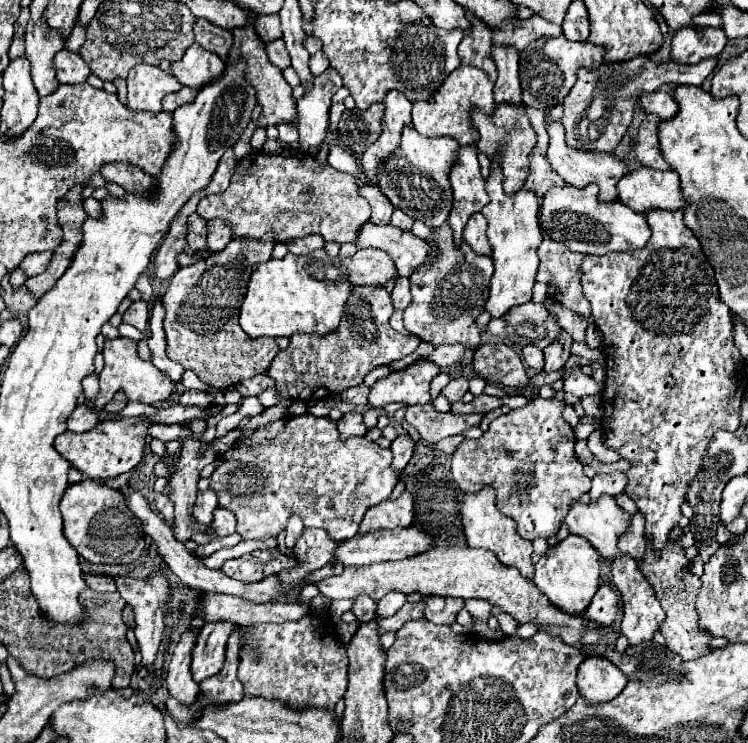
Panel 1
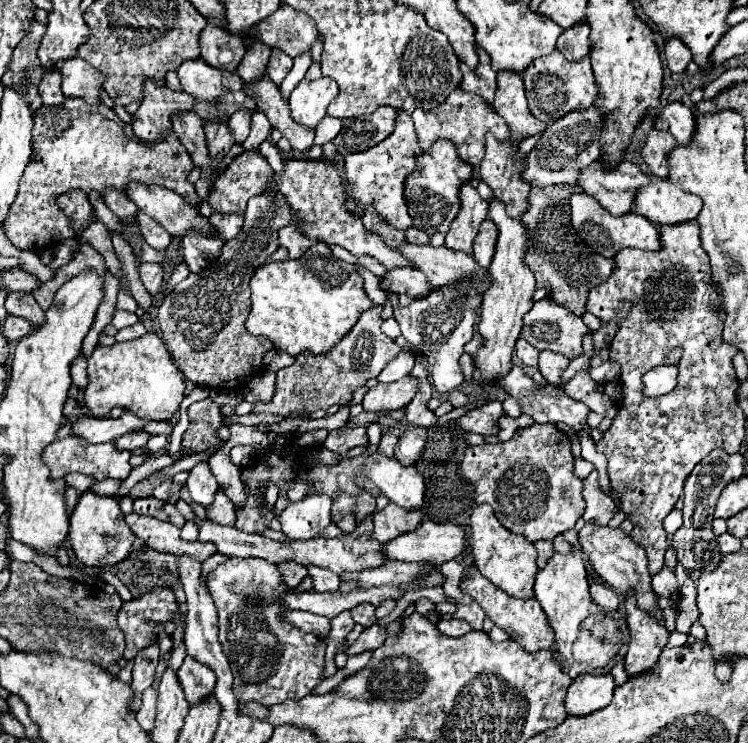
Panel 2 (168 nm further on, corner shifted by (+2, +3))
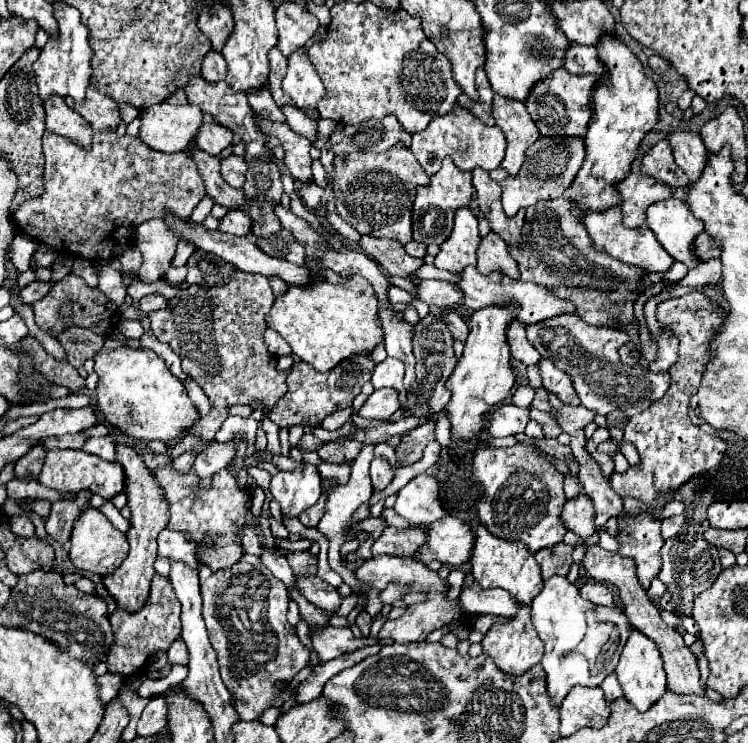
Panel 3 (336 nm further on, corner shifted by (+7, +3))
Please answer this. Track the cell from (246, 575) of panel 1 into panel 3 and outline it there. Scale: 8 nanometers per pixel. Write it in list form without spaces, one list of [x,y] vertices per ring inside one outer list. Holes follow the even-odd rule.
[[[240,562],[226,570],[210,570],[208,566],[200,566],[200,588],[204,598],[204,622],[210,634],[210,642],[218,654],[218,666],[226,688],[236,696],[236,712],[242,720],[256,720],[270,702],[282,692],[276,690],[276,682],[292,680],[306,664],[310,652],[300,644],[296,632],[292,632],[286,612],[288,612],[288,590],[278,582],[270,570],[262,564],[248,564]]]

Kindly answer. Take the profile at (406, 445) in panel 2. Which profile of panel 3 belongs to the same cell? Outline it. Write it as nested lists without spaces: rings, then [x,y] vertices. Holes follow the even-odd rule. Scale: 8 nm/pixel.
[[[428,420],[426,424],[410,430],[406,436],[402,436],[400,440],[400,446],[396,448],[396,456],[398,456],[398,462],[402,466],[408,466],[412,462],[418,462],[422,458],[422,450],[428,442],[436,440],[434,438],[434,422]]]

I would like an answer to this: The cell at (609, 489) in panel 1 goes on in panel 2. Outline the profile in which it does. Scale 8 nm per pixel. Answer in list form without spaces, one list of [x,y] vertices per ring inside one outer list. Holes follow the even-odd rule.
[[[595,470],[583,480],[583,498],[587,502],[587,510],[583,514],[585,522],[587,520],[595,520],[597,524],[605,526],[619,512],[619,508],[615,506],[613,498],[607,492],[601,490]]]

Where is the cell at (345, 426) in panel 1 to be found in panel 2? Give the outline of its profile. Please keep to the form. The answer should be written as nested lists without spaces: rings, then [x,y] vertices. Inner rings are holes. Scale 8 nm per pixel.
[[[343,426],[339,430],[329,432],[323,446],[335,454],[345,454],[347,450],[361,446],[361,444],[367,444],[367,428],[365,426],[355,426],[355,428]]]

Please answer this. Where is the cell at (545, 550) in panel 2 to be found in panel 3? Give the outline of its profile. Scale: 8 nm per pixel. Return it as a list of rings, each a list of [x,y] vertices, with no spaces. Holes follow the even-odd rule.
[[[562,542],[556,546],[550,546],[550,548],[538,550],[534,554],[534,558],[542,568],[542,578],[548,580],[552,576],[566,576],[570,566],[574,564],[572,552],[574,552],[574,546],[562,544]]]

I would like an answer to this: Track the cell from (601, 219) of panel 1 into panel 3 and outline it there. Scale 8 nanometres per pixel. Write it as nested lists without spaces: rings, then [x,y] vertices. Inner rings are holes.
[[[618,206],[608,208],[606,212],[588,212],[584,218],[584,226],[592,238],[592,244],[620,262],[638,266],[646,272],[658,272],[658,274],[668,272],[670,266],[674,264],[674,258],[662,248],[662,244],[654,238],[650,228],[626,228],[622,224],[622,212]]]

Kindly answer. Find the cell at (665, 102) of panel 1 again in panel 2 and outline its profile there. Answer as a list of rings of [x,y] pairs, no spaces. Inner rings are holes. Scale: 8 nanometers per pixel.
[[[669,102],[655,118],[655,128],[671,132],[679,144],[687,144],[695,130],[693,110],[683,102]]]

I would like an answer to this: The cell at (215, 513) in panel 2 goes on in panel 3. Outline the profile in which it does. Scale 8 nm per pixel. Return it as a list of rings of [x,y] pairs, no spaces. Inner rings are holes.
[[[166,464],[166,466],[158,466],[154,470],[154,476],[162,484],[166,498],[170,502],[168,528],[184,532],[186,538],[190,538],[190,542],[198,546],[204,546],[204,536],[210,534],[214,548],[208,548],[204,556],[198,556],[198,562],[210,566],[212,570],[224,570],[234,566],[244,554],[238,528],[244,526],[244,518],[250,508],[248,494],[238,486],[234,474],[228,470],[220,470],[218,474],[214,474],[210,488],[198,488],[200,482],[198,476],[194,474],[194,468],[190,468],[186,474],[180,474],[172,468],[172,464]]]

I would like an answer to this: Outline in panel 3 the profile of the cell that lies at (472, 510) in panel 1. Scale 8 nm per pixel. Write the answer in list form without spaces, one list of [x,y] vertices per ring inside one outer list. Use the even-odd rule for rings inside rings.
[[[478,526],[476,530],[476,546],[472,554],[472,574],[474,574],[474,580],[482,588],[504,588],[520,604],[530,604],[544,584],[540,576],[540,566],[534,560],[534,554],[530,554],[522,542],[508,542],[508,540],[490,536],[490,532],[484,526]]]

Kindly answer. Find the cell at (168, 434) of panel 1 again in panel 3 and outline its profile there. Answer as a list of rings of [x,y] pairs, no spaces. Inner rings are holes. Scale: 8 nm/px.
[[[110,436],[104,438],[88,438],[82,446],[84,452],[94,452],[106,460],[114,460],[114,452],[116,452],[116,444]]]

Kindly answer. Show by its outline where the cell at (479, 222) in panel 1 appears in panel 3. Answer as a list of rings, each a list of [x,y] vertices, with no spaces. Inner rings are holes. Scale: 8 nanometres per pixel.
[[[490,232],[486,238],[482,238],[478,246],[478,266],[482,274],[492,274],[492,272],[502,272],[514,280],[518,280],[518,264],[510,256],[504,240]]]

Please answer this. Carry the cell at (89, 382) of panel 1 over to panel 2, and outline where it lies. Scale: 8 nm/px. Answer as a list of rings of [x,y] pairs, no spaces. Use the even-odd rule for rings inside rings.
[[[79,356],[73,366],[71,366],[71,378],[73,378],[73,384],[77,388],[85,388],[87,382],[89,382],[89,376],[87,376],[87,358]]]

